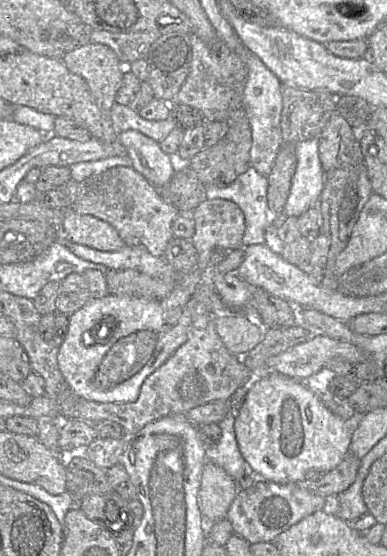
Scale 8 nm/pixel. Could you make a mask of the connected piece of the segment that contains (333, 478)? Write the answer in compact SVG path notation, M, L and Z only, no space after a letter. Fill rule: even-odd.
M347 453L344 459L318 480L303 480L297 485L307 491L324 497L337 495L350 487L356 479L361 459Z

